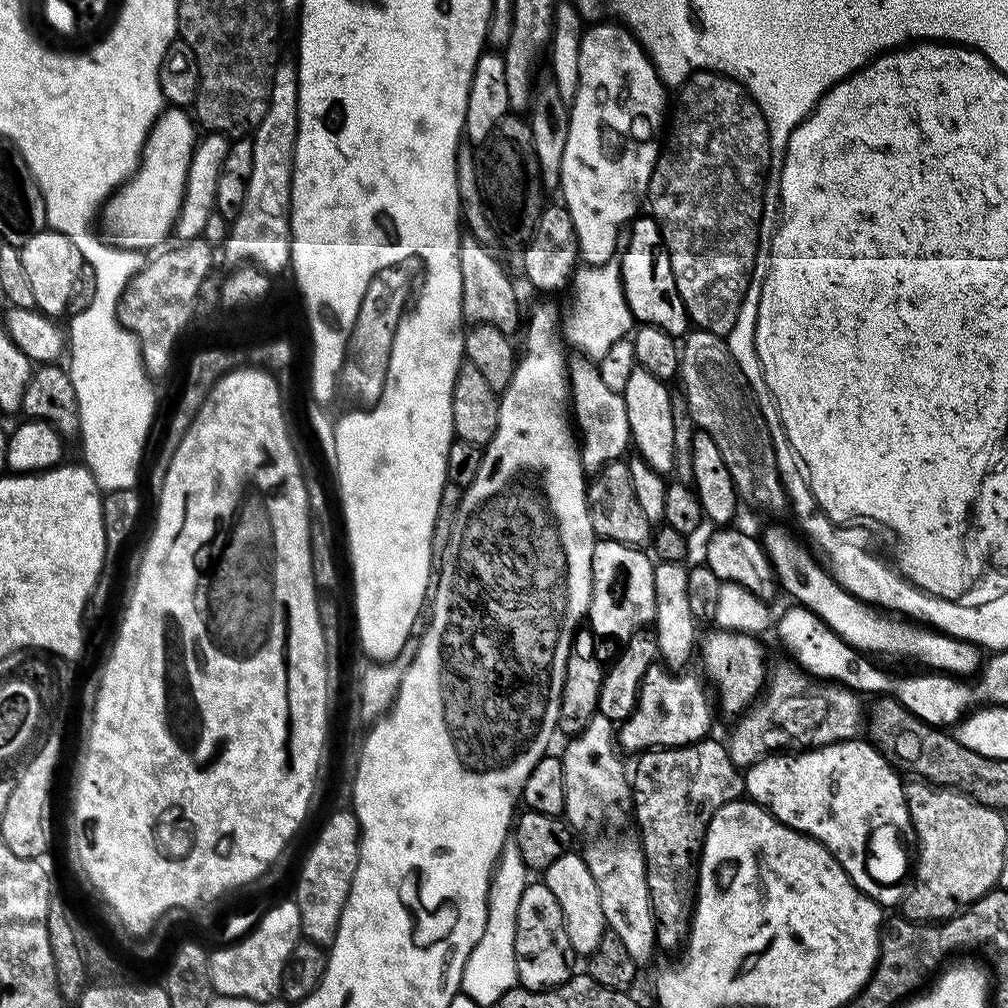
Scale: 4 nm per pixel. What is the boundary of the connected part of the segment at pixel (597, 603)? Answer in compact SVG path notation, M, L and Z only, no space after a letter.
M597 539L592 551L592 593L587 627L592 627L600 636L627 642L636 632L647 629L655 618L653 557L638 548Z

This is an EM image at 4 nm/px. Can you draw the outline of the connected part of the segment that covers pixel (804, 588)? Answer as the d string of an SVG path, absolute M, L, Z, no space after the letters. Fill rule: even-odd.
M772 524L762 535L764 553L768 555L781 589L793 596L795 603L802 608L809 608L830 630L834 630L850 646L854 646L873 657L901 656L904 660L917 660L925 669L959 676L971 677L982 668L982 649L970 641L950 637L946 632L936 631L923 623L913 622L902 615L889 614L878 607L873 607L852 596L841 587L827 567L822 566L783 528ZM821 566L821 568L820 568ZM981 655L981 656L980 656ZM971 672L974 672L971 674Z

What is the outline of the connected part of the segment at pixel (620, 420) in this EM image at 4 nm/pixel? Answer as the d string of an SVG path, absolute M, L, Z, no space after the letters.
M583 354L571 357L568 366L570 404L574 409L574 424L578 429L580 461L585 473L595 474L611 460L621 459L630 448L632 435L626 418L626 402L623 395L612 392L602 378L599 367Z

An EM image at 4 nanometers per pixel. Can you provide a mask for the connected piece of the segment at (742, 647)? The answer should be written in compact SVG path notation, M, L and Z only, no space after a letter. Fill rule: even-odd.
M713 627L711 631L699 637L698 660L700 656L700 664L705 672L703 675L714 689L719 711L721 708L726 715L736 718L761 695L770 676L768 660L764 657L763 646L756 641L759 639L753 633L728 632L724 628L717 627Z

